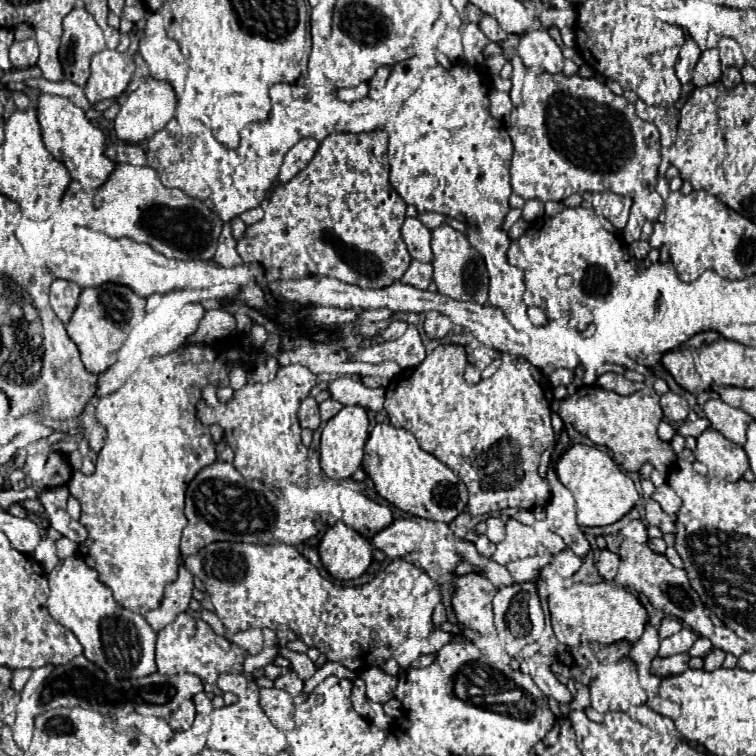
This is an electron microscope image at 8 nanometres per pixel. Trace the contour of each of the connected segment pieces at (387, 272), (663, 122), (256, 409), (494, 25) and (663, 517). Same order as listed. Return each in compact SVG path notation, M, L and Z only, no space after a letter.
M384 130L326 136L310 164L290 182L276 186L264 210L264 218L246 228L244 238L238 242L238 254L242 260L262 264L270 278L304 278L320 274L360 288L386 288L400 280L412 258L400 236L406 202L390 186L386 146L388 134Z
M642 100L636 102L636 114L656 124L662 136L662 146L672 146L676 140L676 126L678 126L678 110L676 108L658 108L658 106L646 106Z
M288 364L280 366L276 378L266 384L246 384L244 388L234 392L234 398L226 404L218 404L216 408L208 408L204 402L198 404L198 418L202 424L220 424L224 430L224 438L228 446L234 450L234 468L246 480L260 480L266 486L282 488L286 484L300 484L308 474L308 448L300 442L300 426L298 426L298 406L308 396L316 382L316 376L302 364Z
M484 16L478 26L490 42L502 42L506 38L506 32L500 28L500 24L492 16Z
M648 500L646 502L646 522L648 522L648 526L658 526L664 534L666 532L674 532L672 518L654 500Z

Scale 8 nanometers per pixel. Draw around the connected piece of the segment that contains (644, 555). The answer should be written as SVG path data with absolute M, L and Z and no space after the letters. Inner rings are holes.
M632 520L622 534L626 536L622 548L624 548L624 560L620 564L620 570L616 574L616 578L612 580L614 584L620 584L624 588L634 588L638 594L644 594L650 604L658 610L662 610L666 616L672 616L676 620L680 620L682 624L686 624L688 628L692 628L696 634L706 636L714 648L720 648L724 652L730 652L734 656L740 656L746 650L746 642L742 638L738 638L734 632L730 632L726 626L724 628L716 628L712 624L712 620L706 614L706 608L700 600L700 596L696 594L696 590L690 586L688 576L684 570L674 568L664 554L656 554L650 550L648 546L648 536L646 536L646 526L640 520Z

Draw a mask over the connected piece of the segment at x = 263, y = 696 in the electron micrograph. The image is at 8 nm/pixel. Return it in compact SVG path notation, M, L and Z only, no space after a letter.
M260 688L260 706L278 730L284 734L294 730L294 704L288 692L278 688Z

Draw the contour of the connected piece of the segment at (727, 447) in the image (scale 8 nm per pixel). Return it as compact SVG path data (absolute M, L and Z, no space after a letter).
M708 428L698 438L694 458L706 464L708 474L728 482L736 482L748 470L748 458L742 446L732 444L720 432Z

